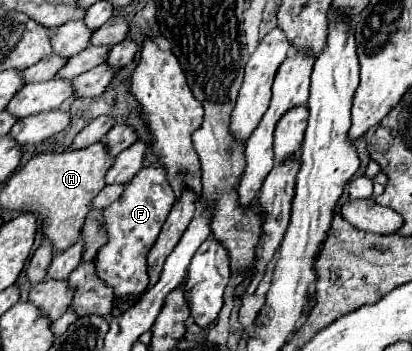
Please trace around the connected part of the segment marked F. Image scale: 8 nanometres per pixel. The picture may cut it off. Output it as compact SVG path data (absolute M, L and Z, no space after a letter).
M150 165L144 167L140 173L136 173L134 179L126 183L122 197L104 209L104 227L106 227L108 243L104 243L98 249L94 265L96 265L98 279L114 289L116 299L138 297L146 291L150 283L146 257L154 241L158 239L158 233L174 201L176 195L168 183L166 169Z

